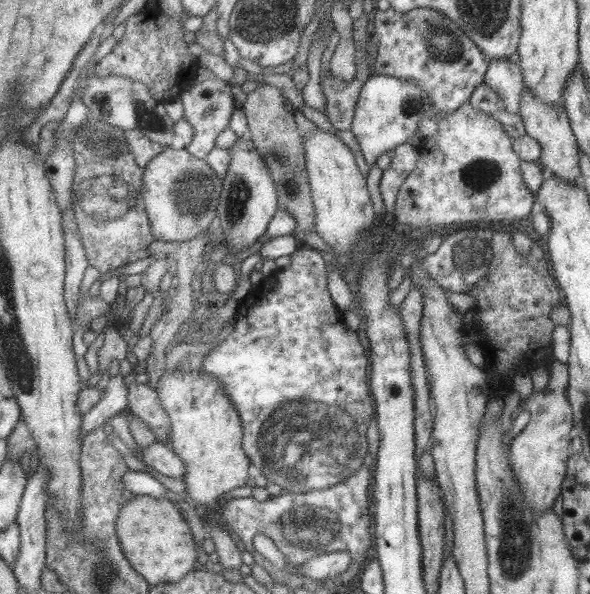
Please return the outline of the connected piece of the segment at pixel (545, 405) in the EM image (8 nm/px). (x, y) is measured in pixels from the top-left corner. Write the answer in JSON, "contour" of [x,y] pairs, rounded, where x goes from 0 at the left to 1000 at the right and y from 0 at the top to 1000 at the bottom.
{"contour":[[[939,606],[929,620],[932,641],[922,655],[903,658],[883,675],[876,692],[890,689],[900,704],[892,719],[864,742],[864,776],[873,801],[890,830],[893,848],[907,862],[920,862],[936,855],[939,842],[951,833],[951,816],[961,788],[971,737],[971,692],[959,668],[964,645],[963,616]]]}

